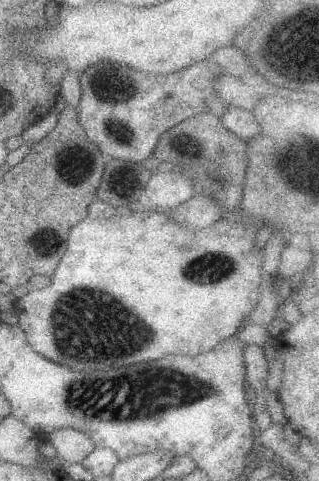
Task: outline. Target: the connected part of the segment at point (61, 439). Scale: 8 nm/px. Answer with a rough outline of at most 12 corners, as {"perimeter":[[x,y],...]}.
{"perimeter":[[57,428],[47,440],[59,459],[80,463],[97,448],[87,434]]}

